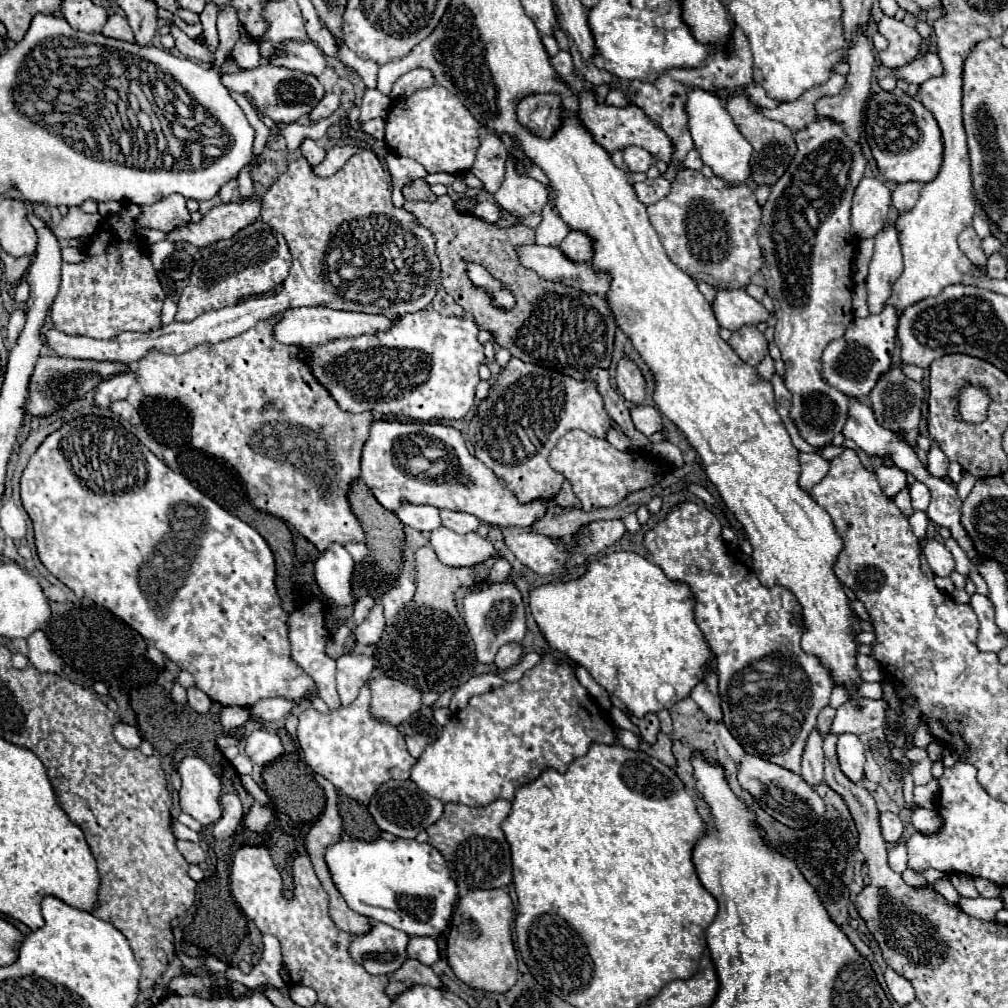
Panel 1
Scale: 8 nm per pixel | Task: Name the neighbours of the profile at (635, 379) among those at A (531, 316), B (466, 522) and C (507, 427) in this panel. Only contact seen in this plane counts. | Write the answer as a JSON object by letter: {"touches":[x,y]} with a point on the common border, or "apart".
{"A":{"touches":[623,398]},"B":"apart","C":"apart"}

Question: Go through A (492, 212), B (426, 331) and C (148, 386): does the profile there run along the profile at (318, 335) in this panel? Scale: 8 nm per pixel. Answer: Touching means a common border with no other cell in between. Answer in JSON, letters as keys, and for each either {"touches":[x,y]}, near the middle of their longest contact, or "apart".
{"A":"apart","B":{"touches":[348,336]},"C":{"touches":[279,341]}}

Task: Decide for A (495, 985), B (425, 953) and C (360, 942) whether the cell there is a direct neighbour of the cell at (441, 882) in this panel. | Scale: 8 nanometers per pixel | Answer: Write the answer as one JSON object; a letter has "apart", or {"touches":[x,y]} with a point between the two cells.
{"A":{"touches":[453,910]},"B":{"touches":[423,936]},"C":{"touches":[392,927]}}

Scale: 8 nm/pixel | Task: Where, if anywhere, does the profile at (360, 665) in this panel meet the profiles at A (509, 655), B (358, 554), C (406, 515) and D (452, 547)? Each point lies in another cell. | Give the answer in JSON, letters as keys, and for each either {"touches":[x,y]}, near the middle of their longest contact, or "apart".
{"A":"apart","B":"apart","C":"apart","D":"apart"}

